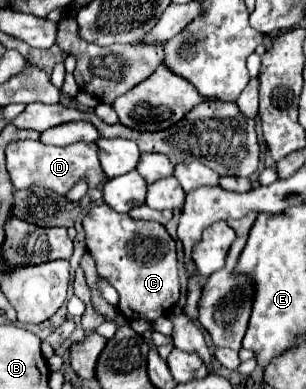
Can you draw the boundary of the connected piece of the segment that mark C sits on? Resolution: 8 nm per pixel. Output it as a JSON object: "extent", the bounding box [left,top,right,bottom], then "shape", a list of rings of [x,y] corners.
{"extent":[83,204,179,322],"shape":[[[109,204],[93,206],[83,220],[87,250],[91,252],[99,276],[107,278],[119,294],[119,312],[129,322],[145,318],[155,322],[169,314],[179,300],[179,262],[175,242],[159,222],[133,220],[129,214],[115,212]]]}

